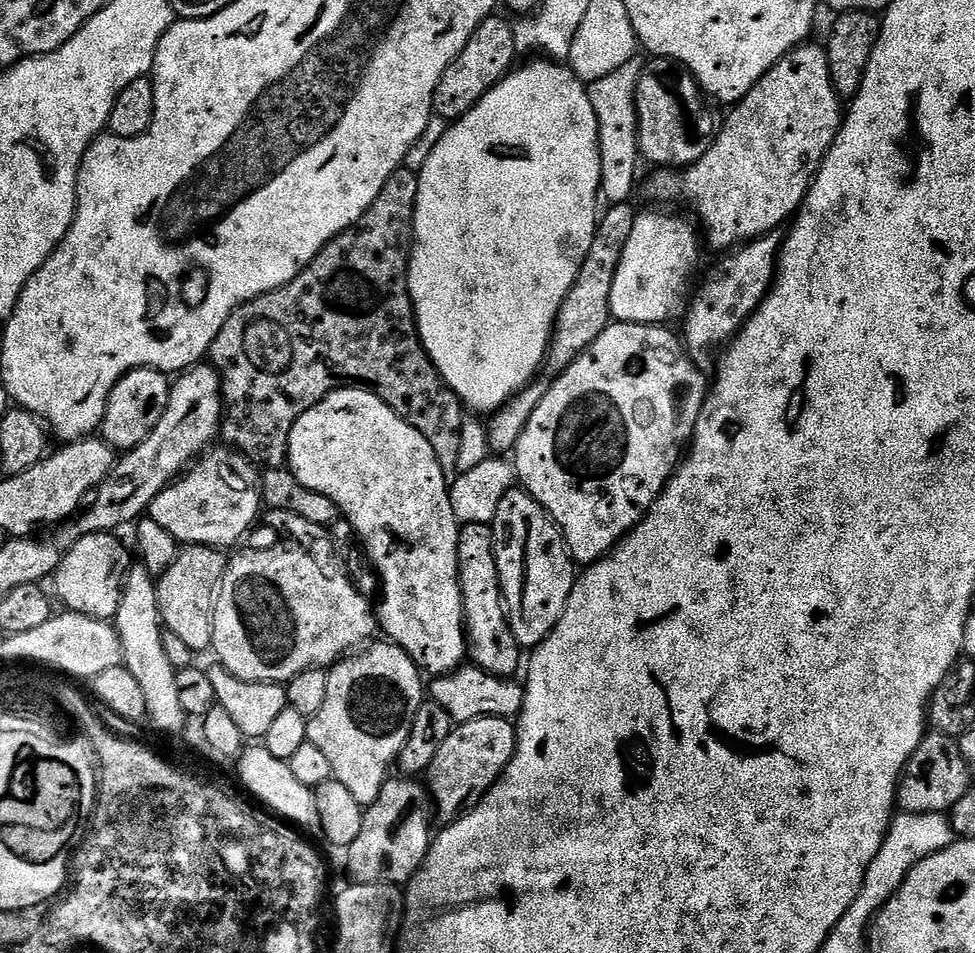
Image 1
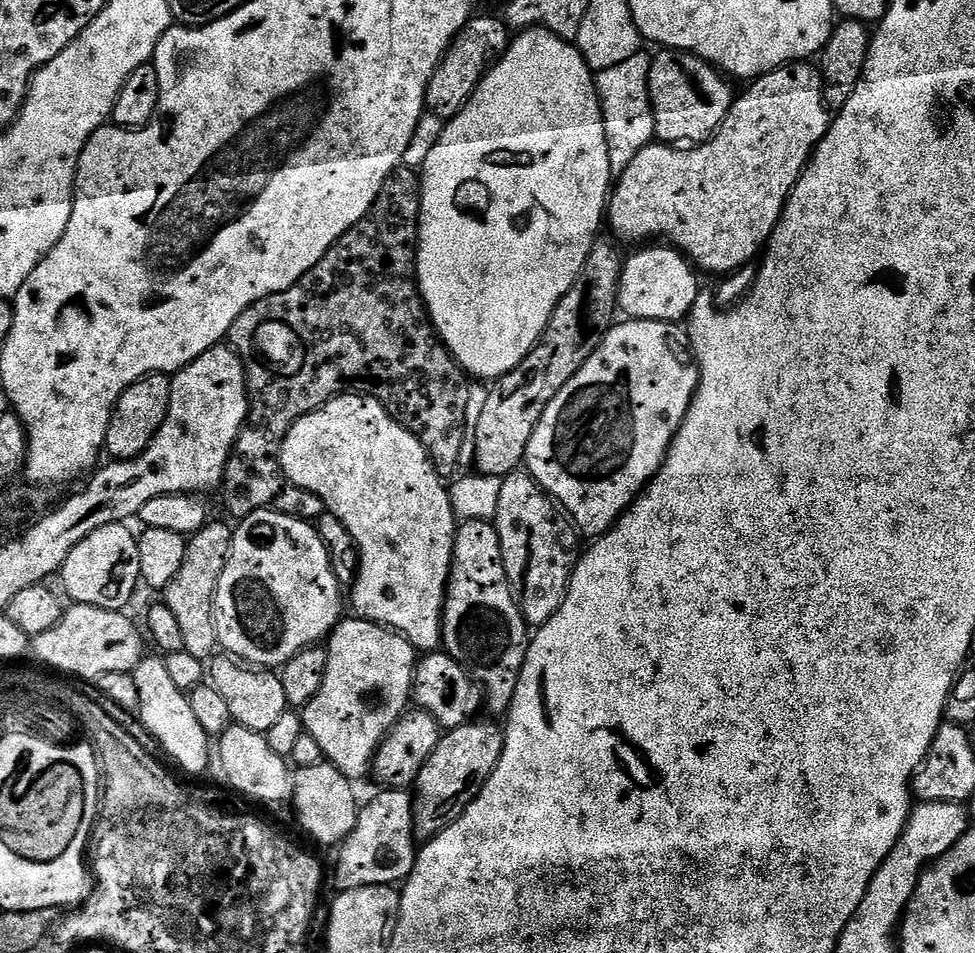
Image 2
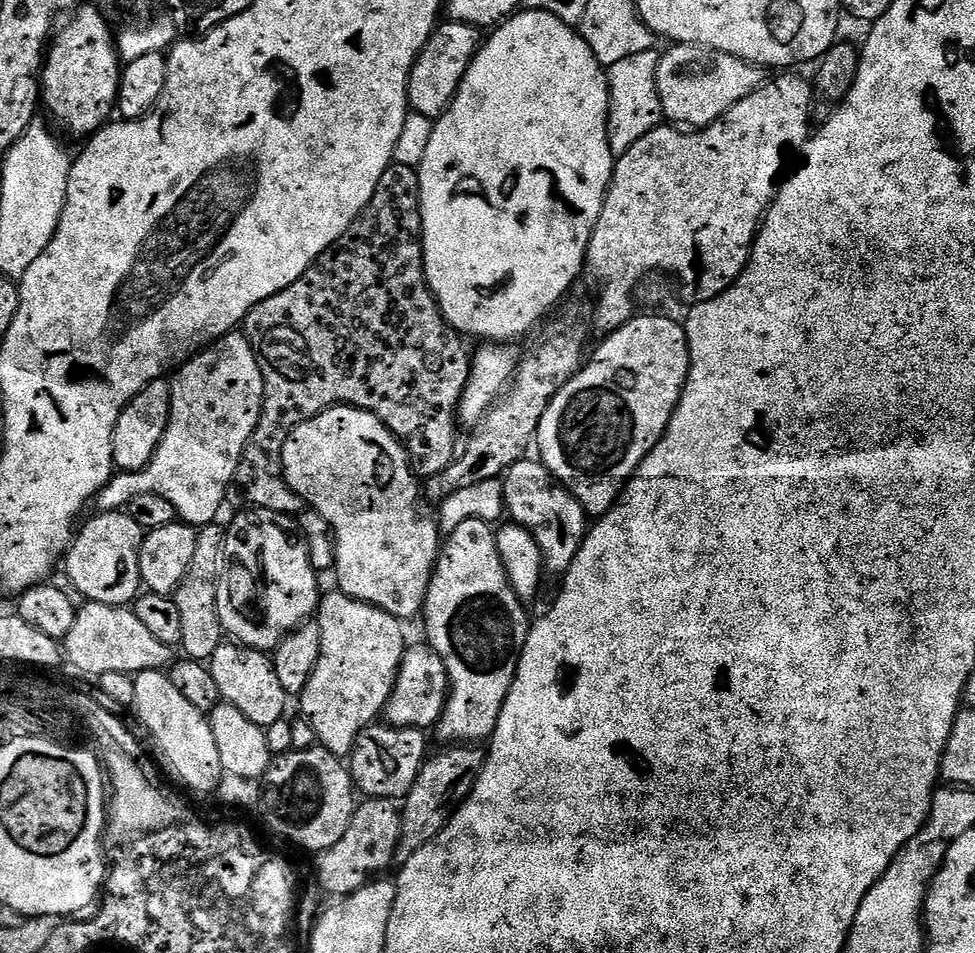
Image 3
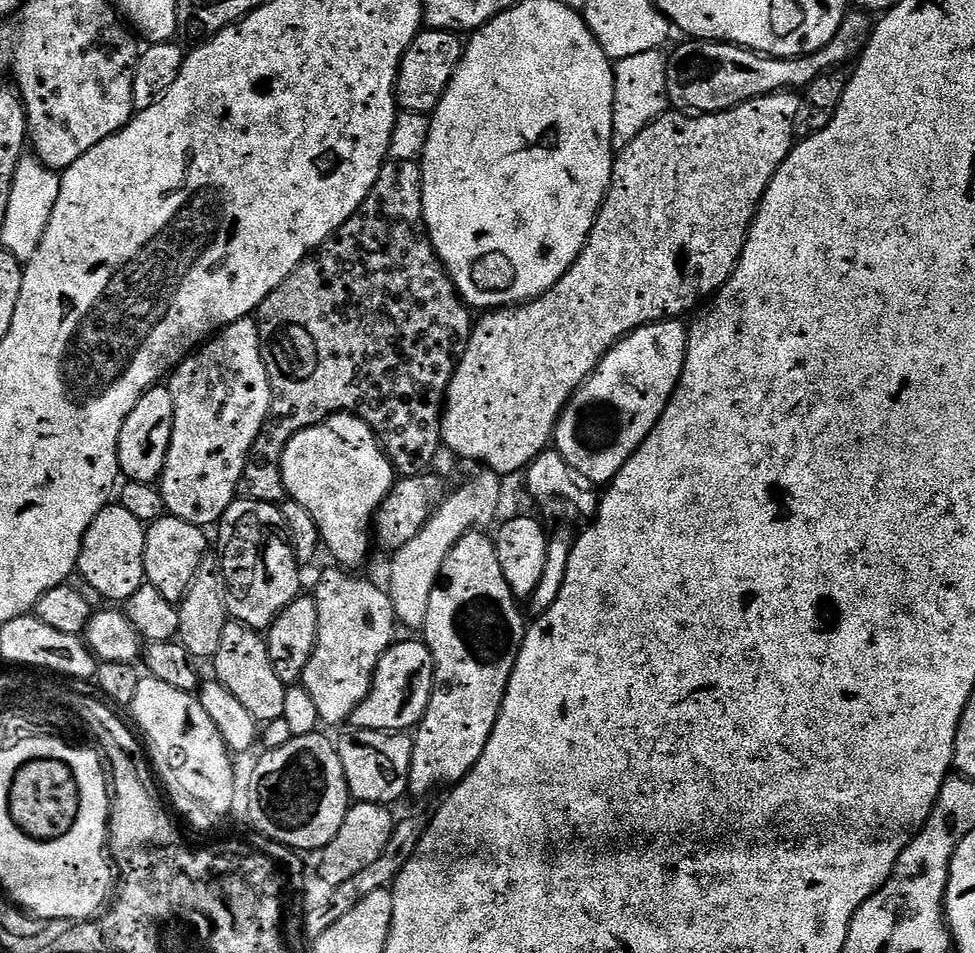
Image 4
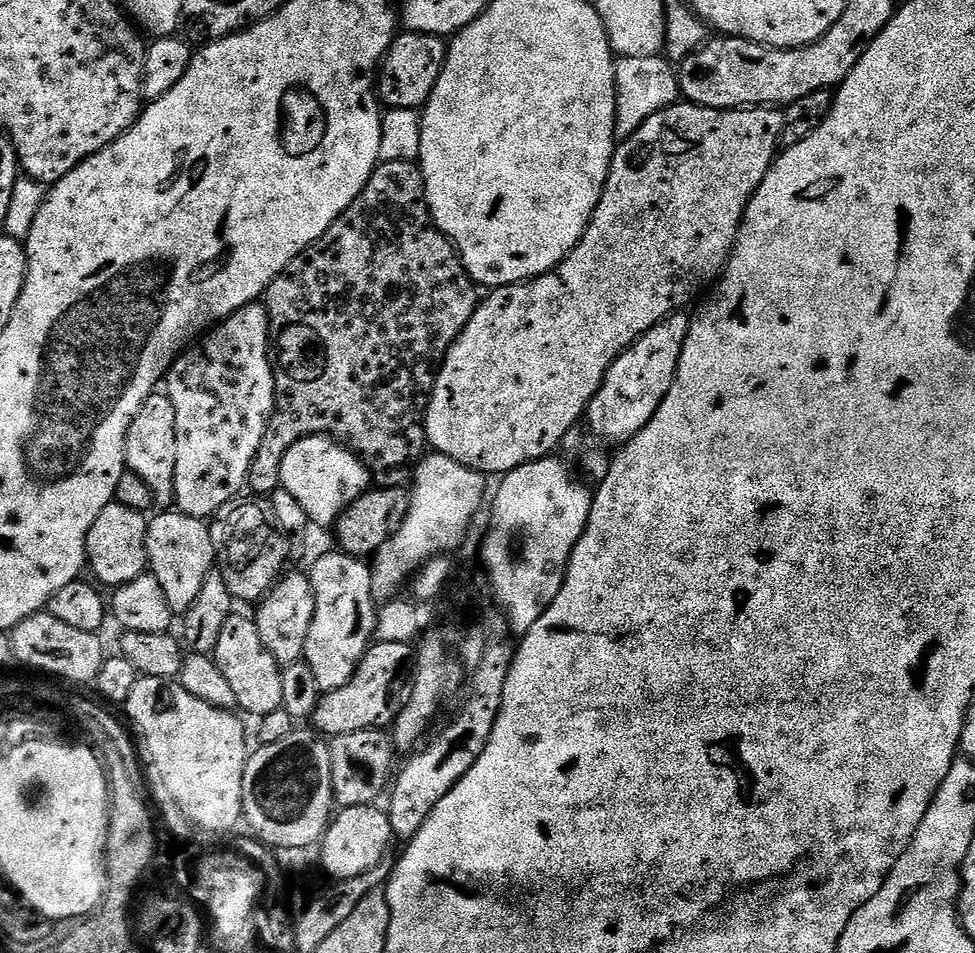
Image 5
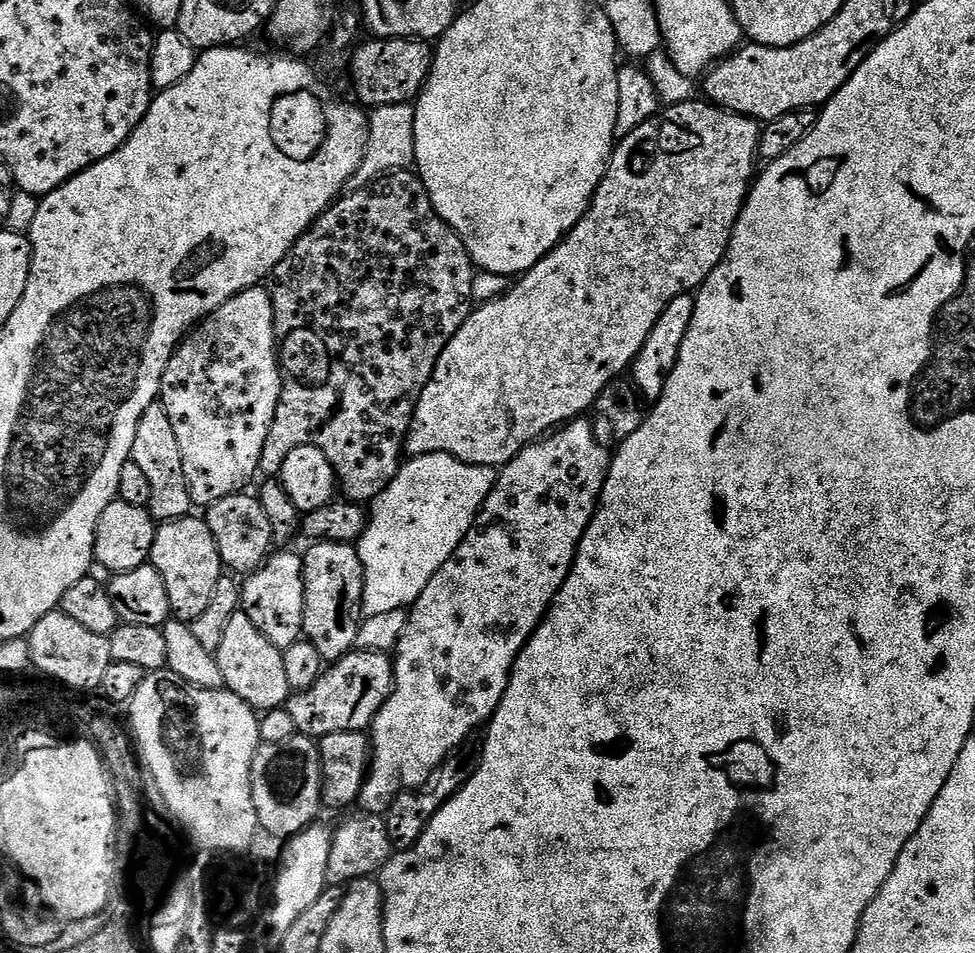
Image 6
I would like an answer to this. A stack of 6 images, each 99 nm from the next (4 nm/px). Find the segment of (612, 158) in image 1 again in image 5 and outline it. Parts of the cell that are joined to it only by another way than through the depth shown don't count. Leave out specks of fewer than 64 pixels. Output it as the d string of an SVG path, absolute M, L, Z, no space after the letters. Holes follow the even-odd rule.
M663 55L650 58L619 57L614 66L614 82L616 83L616 121L614 134L617 141L629 140L646 122L646 118L654 118L662 110L677 103L681 99L680 78L673 61Z

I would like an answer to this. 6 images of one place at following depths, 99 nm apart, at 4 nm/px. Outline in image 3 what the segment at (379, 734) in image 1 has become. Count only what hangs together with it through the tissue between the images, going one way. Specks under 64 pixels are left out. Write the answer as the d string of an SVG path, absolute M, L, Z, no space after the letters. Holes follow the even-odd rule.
M339 590L331 591L325 591L321 595L320 606L314 616L322 634L322 654L318 658L318 666L314 666L314 674L310 674L310 682L306 682L306 690L299 694L298 703L310 726L314 726L319 747L330 750L335 756L348 758L351 757L358 734L362 734L364 728L377 723L384 707L388 705L404 657L405 625L398 617L378 606L350 598Z

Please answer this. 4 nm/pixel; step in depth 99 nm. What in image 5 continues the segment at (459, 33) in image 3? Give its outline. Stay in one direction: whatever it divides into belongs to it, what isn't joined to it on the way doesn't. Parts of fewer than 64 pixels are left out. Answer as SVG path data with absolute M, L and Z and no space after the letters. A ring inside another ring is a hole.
M401 31L392 41L378 69L378 99L381 105L388 110L423 109L434 86L438 86L438 74L442 74L447 53L447 43L441 37Z

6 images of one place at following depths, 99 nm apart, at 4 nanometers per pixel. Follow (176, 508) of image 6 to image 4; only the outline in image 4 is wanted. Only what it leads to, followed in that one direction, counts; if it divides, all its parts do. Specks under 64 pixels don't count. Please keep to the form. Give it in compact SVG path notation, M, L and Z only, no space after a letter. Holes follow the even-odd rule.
M166 386L150 388L142 394L138 406L126 414L122 434L118 434L118 462L125 481L155 485L166 466L170 438L174 430L174 398Z

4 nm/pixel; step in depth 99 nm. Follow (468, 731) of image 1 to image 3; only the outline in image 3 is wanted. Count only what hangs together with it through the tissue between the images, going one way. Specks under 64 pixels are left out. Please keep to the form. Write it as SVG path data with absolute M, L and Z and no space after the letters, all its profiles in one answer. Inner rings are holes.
M454 744L445 747L445 752L429 755L420 768L414 786L403 797L400 808L400 841L396 847L395 863L403 866L410 864L419 856L428 843L435 840L450 823L454 813L467 801L473 792L478 778L484 775L483 747L474 744Z

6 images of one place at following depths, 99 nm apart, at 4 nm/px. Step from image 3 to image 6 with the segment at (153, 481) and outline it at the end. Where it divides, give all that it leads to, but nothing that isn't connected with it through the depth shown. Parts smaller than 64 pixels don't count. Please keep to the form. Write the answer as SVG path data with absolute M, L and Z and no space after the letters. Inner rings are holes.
M267 287L242 290L218 306L218 310L201 320L180 341L180 347L166 366L158 400L166 414L170 414L174 435L178 438L178 450L182 450L182 466L186 470L193 505L207 506L227 496L243 493L244 484L258 476L262 446L272 432L276 407L280 404L283 390L276 339L276 311L272 305L272 293Z

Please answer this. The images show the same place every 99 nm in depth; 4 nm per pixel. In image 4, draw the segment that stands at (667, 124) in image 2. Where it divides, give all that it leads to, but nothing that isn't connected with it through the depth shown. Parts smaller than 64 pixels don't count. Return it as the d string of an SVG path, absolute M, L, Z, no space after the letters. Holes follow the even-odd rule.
M849 11L842 26L838 26L838 34L834 34L822 50L809 56L798 56L794 60L761 56L737 44L721 44L711 40L684 42L688 44L678 45L668 56L668 99L673 109L707 114L737 108L739 104L759 96L769 96L772 92L803 90L824 72L843 69L859 58L868 45L873 27L874 20L869 13Z

